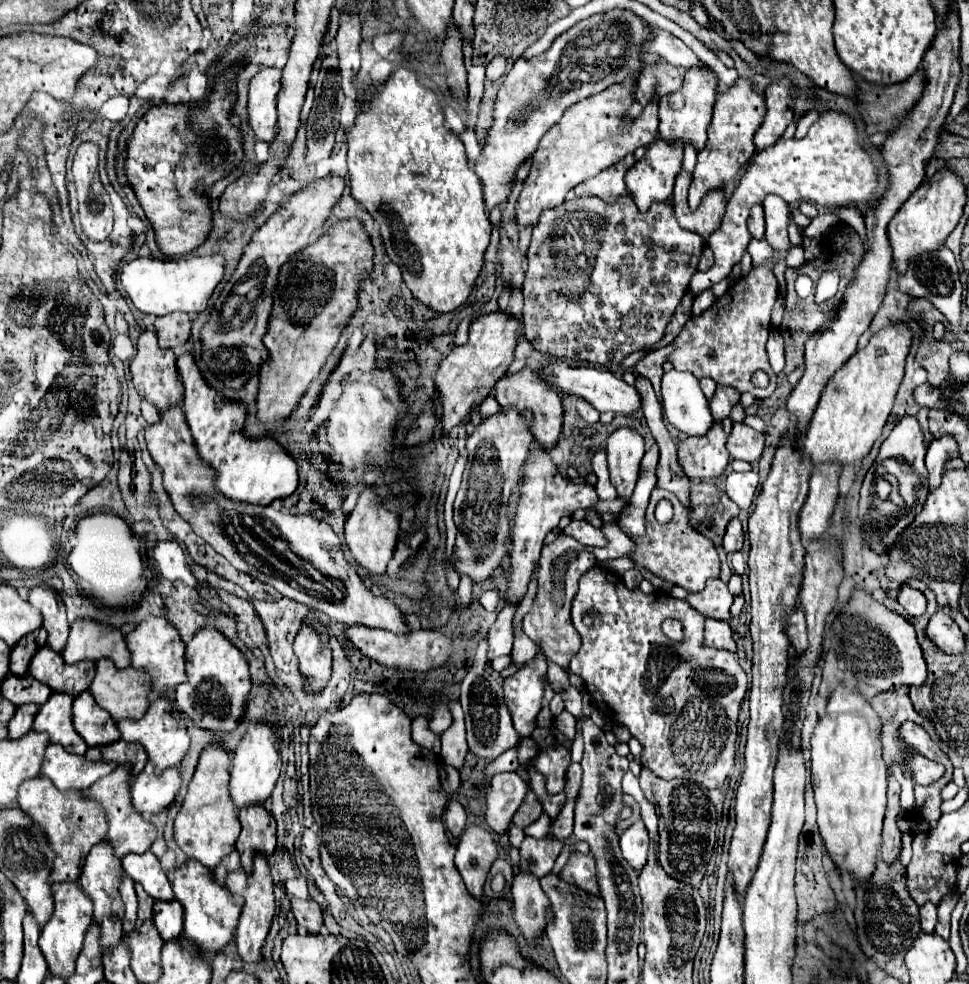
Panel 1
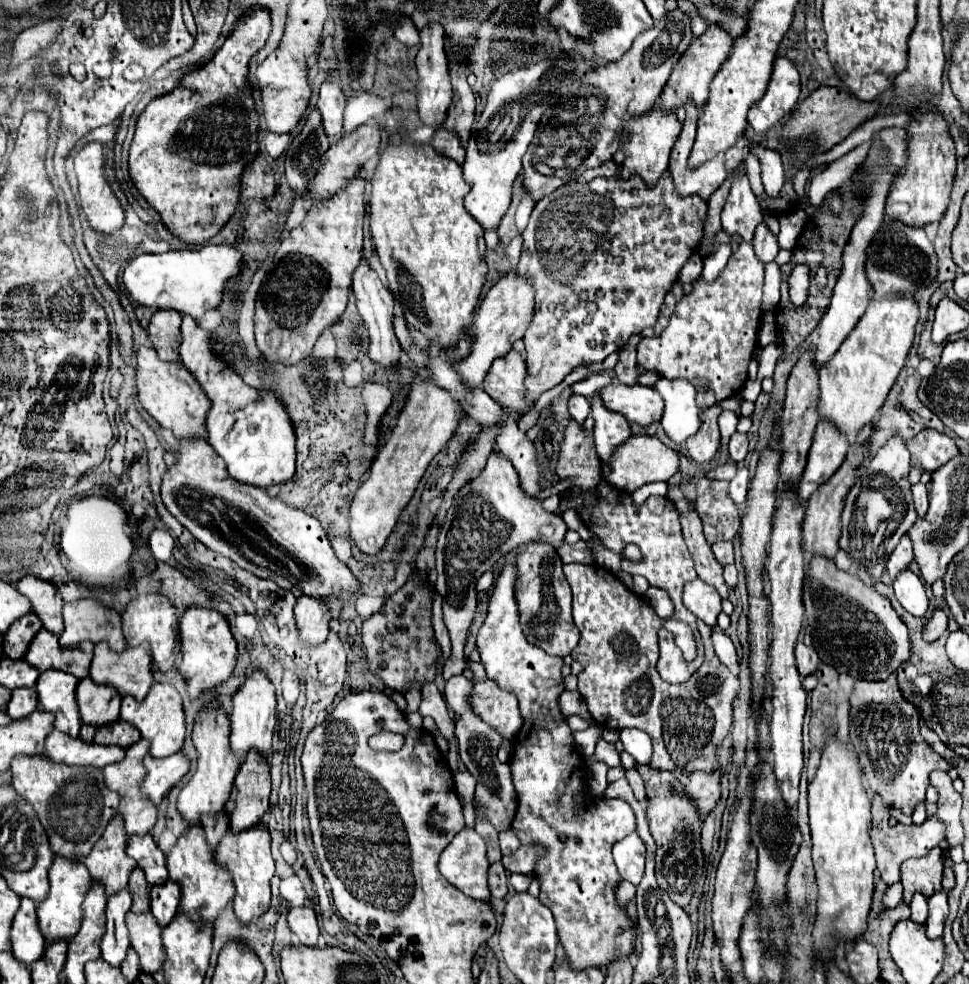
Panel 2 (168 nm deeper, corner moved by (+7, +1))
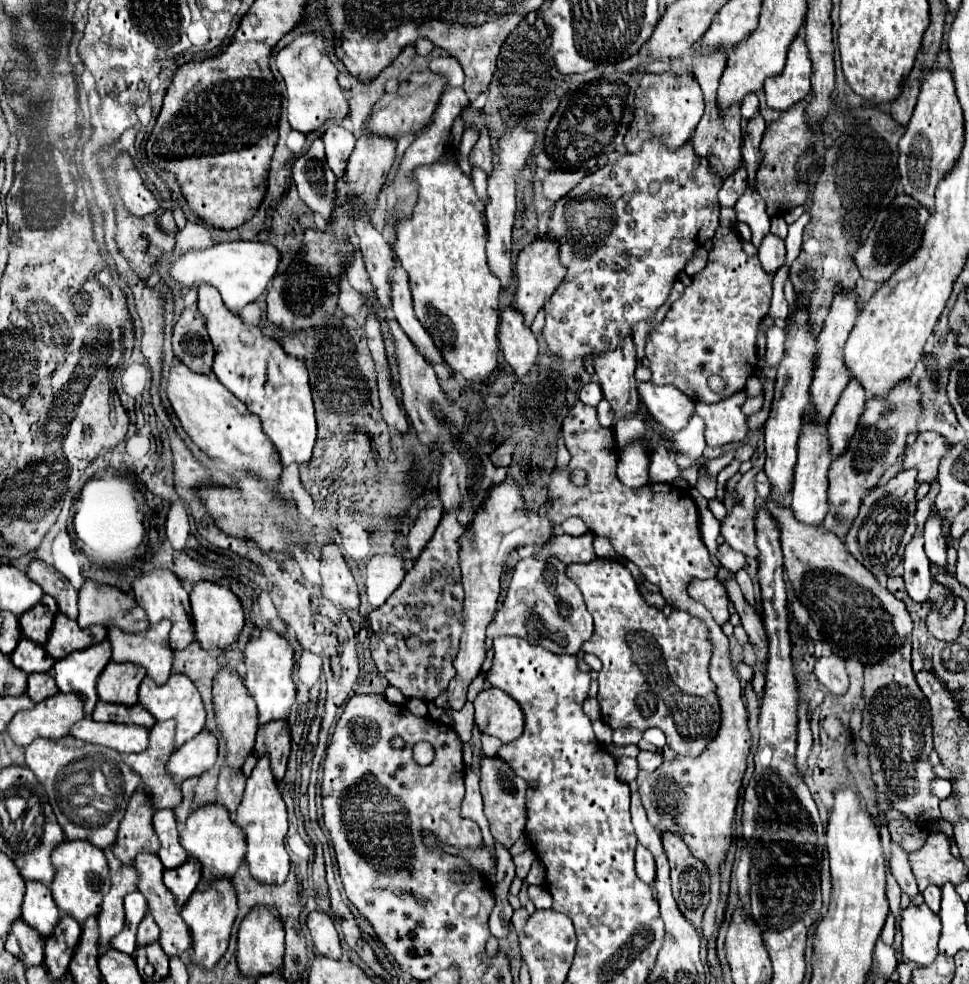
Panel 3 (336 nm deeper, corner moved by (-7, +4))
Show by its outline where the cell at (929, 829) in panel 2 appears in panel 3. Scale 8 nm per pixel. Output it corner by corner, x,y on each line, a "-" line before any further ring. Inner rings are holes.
892,841
892,852
890,852
890,872
896,878
896,882
900,884
902,892
908,896
918,894
918,886
916,886
916,878
910,870
910,862
908,856
910,852
906,852
902,846

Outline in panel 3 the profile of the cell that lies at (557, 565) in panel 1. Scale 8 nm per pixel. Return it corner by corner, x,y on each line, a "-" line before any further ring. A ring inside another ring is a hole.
530,556
516,564
504,606
488,626
488,638
514,634
556,654
578,654
592,632
592,616
586,610
582,592
566,576
566,566
562,560
556,560
556,556

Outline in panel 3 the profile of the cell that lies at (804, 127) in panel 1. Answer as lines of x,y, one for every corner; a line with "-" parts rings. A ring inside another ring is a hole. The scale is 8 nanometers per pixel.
748,96
744,102
742,102
742,106
740,106
740,110
742,110
742,116
746,118
746,120
750,120
750,118
754,118
758,112
760,112
760,104
758,104
758,98
756,96

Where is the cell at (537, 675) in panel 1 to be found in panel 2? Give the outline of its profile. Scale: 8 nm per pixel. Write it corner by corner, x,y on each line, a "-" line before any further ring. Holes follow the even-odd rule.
488,679
476,681
470,691
470,709
492,729
496,729
504,739
514,739
522,727
522,717
518,711
518,699
508,691
502,691
496,683

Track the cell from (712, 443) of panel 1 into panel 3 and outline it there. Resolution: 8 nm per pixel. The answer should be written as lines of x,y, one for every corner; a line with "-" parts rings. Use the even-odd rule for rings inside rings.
738,392
716,404
696,404
698,416
706,422
706,444
710,448
720,448
746,438
746,416
740,410
744,400
746,394

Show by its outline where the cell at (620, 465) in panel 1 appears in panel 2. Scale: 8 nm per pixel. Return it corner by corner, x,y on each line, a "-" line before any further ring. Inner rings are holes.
594,393
594,399
592,399
592,417
594,417
592,435
596,441
596,451
602,463
608,463
614,447
624,443
632,435
630,423
626,421
624,415
608,411
598,393

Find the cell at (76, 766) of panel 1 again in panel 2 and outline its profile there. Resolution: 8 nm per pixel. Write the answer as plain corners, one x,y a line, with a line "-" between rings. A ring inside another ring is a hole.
54,729
46,739
46,757
54,763
66,765
92,765
92,767
106,767
116,763
124,757
126,749
116,745
96,745
86,743
80,737
70,737
58,729

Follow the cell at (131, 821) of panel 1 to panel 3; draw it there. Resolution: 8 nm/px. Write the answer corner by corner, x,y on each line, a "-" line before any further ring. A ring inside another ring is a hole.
168,720
168,722
158,722
152,730
150,730
150,744
144,752
140,754
128,754
124,756
124,764
128,764
140,778
142,778
142,784
144,784
144,792
148,796
148,802
150,802
150,808
154,812
158,810
164,810
164,808
176,808
180,802
182,802
182,792
180,792
180,786
176,786
168,772
166,772
166,762
170,758
170,752
174,750
174,726
176,722
174,720

